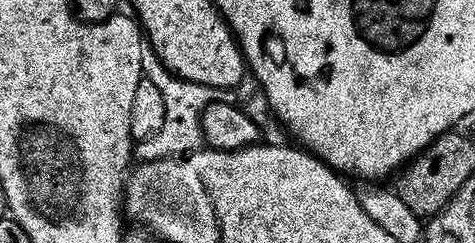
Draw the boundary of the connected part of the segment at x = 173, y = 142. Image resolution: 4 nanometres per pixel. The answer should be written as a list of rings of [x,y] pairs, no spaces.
[[[145,37],[141,43],[141,65],[144,78],[151,81],[158,88],[165,104],[165,125],[160,133],[149,141],[141,141],[134,148],[134,156],[140,162],[151,162],[172,158],[182,158],[194,154],[202,148],[203,130],[200,118],[204,109],[211,103],[238,104],[238,94],[235,91],[213,89],[200,83],[186,82],[175,77],[174,74],[157,57],[152,43]]]

